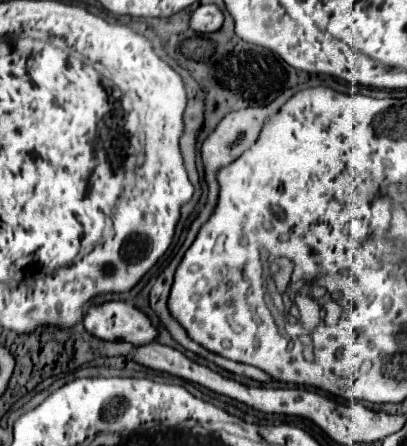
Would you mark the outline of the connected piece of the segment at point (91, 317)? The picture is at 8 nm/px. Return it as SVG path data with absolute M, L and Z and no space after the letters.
M122 300L90 306L84 314L82 324L92 336L100 340L122 340L134 346L148 344L156 340L158 334L150 320L138 308Z

